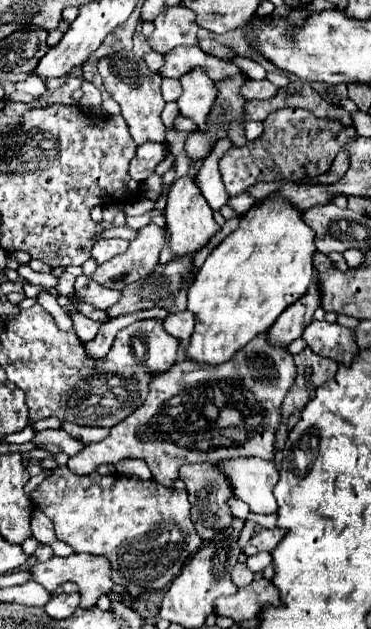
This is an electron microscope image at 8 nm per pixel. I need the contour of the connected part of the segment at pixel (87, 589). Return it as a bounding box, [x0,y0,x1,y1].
[30,553,112,609]

